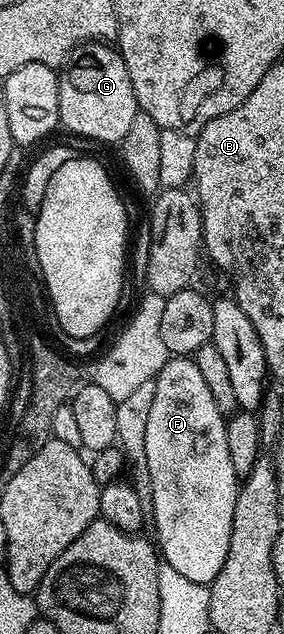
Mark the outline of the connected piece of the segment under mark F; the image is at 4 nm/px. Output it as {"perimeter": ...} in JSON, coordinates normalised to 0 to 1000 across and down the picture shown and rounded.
{"perimeter":[[[595,562],[585,574],[563,580],[563,590],[542,596],[532,614],[535,634],[521,639],[521,659],[507,664],[507,727],[500,727],[500,733],[504,738],[528,743],[528,768],[535,770],[528,822],[532,826],[535,822],[549,826],[553,849],[546,847],[546,852],[556,855],[556,871],[574,890],[613,894],[613,901],[627,901],[627,907],[673,913],[683,920],[743,924],[768,901],[782,901],[782,888],[796,888],[796,869],[810,869],[810,838],[824,825],[824,793],[838,770],[824,730],[810,730],[810,705],[796,705],[796,658],[792,653],[768,648],[768,636],[754,636],[754,623],[739,623],[739,609],[725,606],[711,585],[697,585],[697,573],[673,562]]]}

